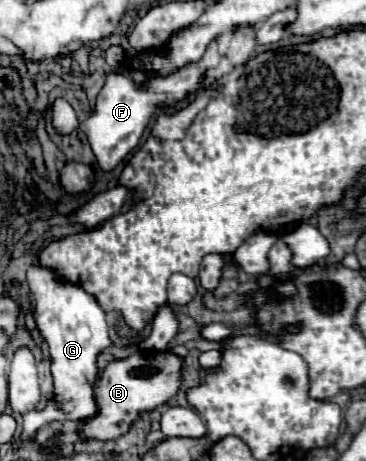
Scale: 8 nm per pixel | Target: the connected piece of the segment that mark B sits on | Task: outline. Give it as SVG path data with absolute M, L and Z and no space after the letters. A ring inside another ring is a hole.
M136 352L128 358L110 362L96 384L96 404L98 414L80 422L80 430L84 438L94 440L114 440L128 432L130 424L138 418L138 414L146 410L154 410L166 404L180 388L180 368L182 360L178 356L170 356L170 352ZM172 364L172 372L170 372Z

